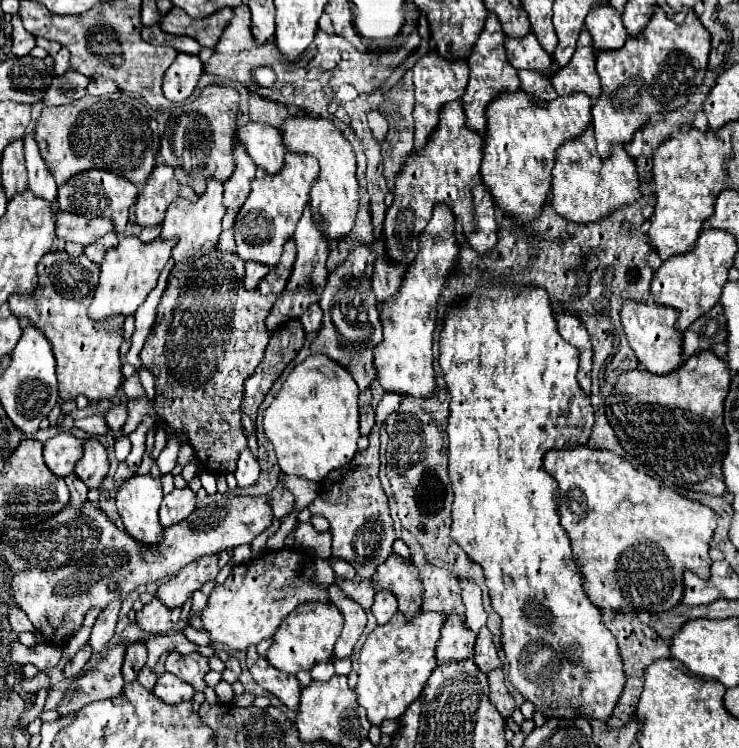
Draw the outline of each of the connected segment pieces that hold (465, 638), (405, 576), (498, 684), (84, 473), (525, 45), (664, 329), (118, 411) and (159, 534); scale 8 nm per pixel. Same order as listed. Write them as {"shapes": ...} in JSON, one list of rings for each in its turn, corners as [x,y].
{"shapes":[[[[451,615],[441,629],[435,659],[439,665],[465,661],[473,657],[473,645],[475,645],[475,633],[465,629],[465,623],[457,615]]],[[[391,555],[383,565],[379,565],[377,573],[371,579],[373,591],[387,589],[399,601],[399,611],[405,619],[411,619],[421,609],[421,579],[417,575],[417,567],[409,561]]],[[[495,669],[487,677],[489,677],[489,701],[501,713],[503,719],[509,719],[511,713],[515,711],[515,701],[513,701],[511,693],[505,687],[503,671],[501,669]]],[[[91,439],[83,445],[83,459],[75,467],[75,475],[89,487],[89,489],[101,489],[101,481],[105,479],[109,471],[109,461],[105,447]]],[[[533,33],[523,39],[505,37],[505,49],[509,63],[515,69],[549,69],[549,55],[541,49]]],[[[625,301],[621,309],[621,321],[625,327],[627,341],[631,349],[635,351],[639,363],[655,373],[655,375],[669,375],[675,369],[683,365],[683,333],[677,331],[677,309],[655,305],[655,303],[637,303],[637,301]]],[[[125,405],[117,406],[109,410],[105,415],[106,424],[113,432],[120,430],[127,420],[127,407]]],[[[150,474],[127,479],[117,493],[117,511],[125,531],[143,545],[163,541],[163,525],[159,523],[159,505],[163,499],[161,481]]]]}

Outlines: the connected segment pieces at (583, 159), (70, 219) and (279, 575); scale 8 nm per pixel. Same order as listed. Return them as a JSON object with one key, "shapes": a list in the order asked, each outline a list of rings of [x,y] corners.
{"shapes":[[[[589,127],[581,137],[567,141],[557,149],[557,163],[553,167],[553,199],[551,205],[559,217],[571,223],[587,225],[609,217],[615,209],[631,205],[643,197],[637,181],[633,159],[621,145],[613,145],[611,157],[601,159],[595,153],[593,129]]],[[[57,213],[57,237],[63,241],[73,241],[81,245],[91,245],[105,233],[115,231],[113,221],[105,217],[83,217],[83,215],[73,215],[73,213]]],[[[285,549],[279,553],[263,551],[261,559],[233,567],[227,581],[211,591],[207,607],[201,611],[203,627],[213,641],[233,651],[245,651],[249,645],[269,639],[297,605],[305,601],[329,601],[327,589],[311,583],[313,565],[315,561],[307,553]]]]}

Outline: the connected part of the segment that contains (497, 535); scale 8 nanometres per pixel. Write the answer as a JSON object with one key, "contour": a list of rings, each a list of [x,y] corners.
{"contour":[[[493,281],[493,285],[481,289],[475,289],[475,297],[469,301],[463,301],[457,307],[451,307],[445,317],[445,327],[441,333],[441,369],[445,373],[445,381],[451,393],[451,417],[449,417],[449,477],[453,483],[453,541],[467,553],[473,563],[483,567],[485,583],[489,589],[491,605],[501,617],[501,647],[509,661],[509,681],[511,685],[535,705],[535,711],[543,713],[547,719],[599,719],[607,721],[625,689],[625,673],[623,673],[623,661],[617,647],[617,641],[613,633],[601,623],[601,611],[589,601],[585,589],[583,589],[583,577],[579,573],[579,567],[573,567],[573,555],[571,555],[571,543],[565,533],[565,529],[559,523],[557,513],[557,481],[543,471],[543,455],[551,449],[571,449],[585,445],[591,435],[593,427],[593,407],[589,397],[581,391],[577,383],[577,349],[573,349],[563,337],[557,333],[557,323],[551,313],[549,295],[545,289],[513,289],[513,285],[501,285],[501,281]]]}

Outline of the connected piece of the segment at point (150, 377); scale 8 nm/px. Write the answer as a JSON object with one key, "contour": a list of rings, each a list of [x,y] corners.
{"contour":[[[141,367],[139,370],[140,382],[145,389],[145,392],[149,399],[154,400],[155,397],[155,377],[153,373]]]}

